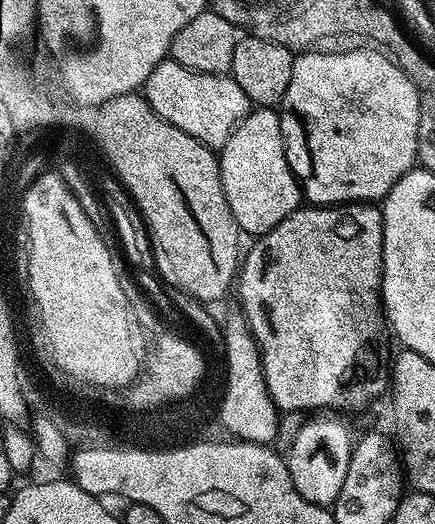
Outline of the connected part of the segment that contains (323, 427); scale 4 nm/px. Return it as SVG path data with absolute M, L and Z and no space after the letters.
M313 416L305 421L295 444L287 453L287 461L295 492L299 492L299 496L311 504L329 508L339 496L347 478L355 438L349 435L348 428L339 419L321 417L325 416Z

